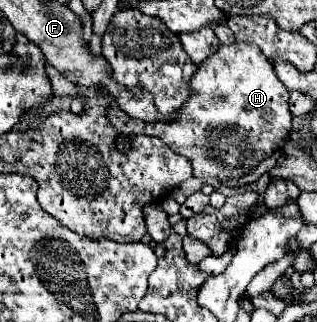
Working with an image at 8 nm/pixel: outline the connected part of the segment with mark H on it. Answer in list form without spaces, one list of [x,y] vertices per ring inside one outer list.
[[[247,43],[221,45],[215,55],[199,65],[191,79],[193,95],[181,107],[177,119],[151,123],[131,119],[121,111],[109,109],[109,121],[123,137],[145,133],[165,141],[175,153],[185,155],[193,165],[193,177],[235,181],[255,171],[255,167],[273,155],[291,133],[291,111],[287,107],[289,91],[277,79],[273,65],[261,55],[259,47]]]

